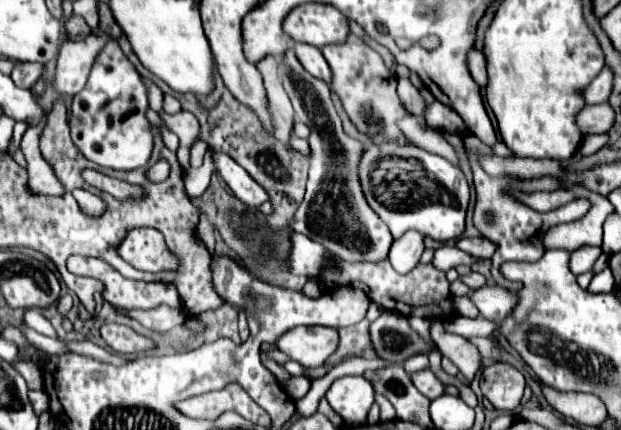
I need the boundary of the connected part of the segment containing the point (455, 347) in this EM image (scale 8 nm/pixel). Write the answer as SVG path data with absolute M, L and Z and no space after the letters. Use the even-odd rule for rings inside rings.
M431 321L429 333L431 333L431 339L437 343L441 355L451 359L459 367L459 371L465 375L465 379L471 383L479 371L479 365L481 365L479 351L467 339L447 333L443 329L441 321Z

